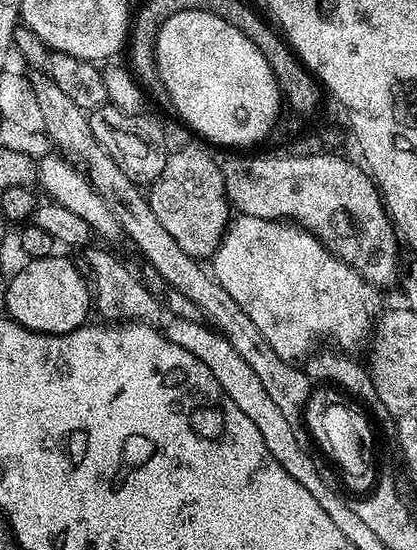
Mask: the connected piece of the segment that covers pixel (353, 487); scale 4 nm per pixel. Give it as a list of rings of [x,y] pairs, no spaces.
[[[315,386],[307,399],[304,426],[315,443],[340,469],[345,485],[343,488],[349,494],[363,495],[373,488],[379,478],[378,464],[376,465],[376,439],[369,419],[356,409],[358,407],[355,404],[348,405],[348,402],[349,398],[335,386]]]

